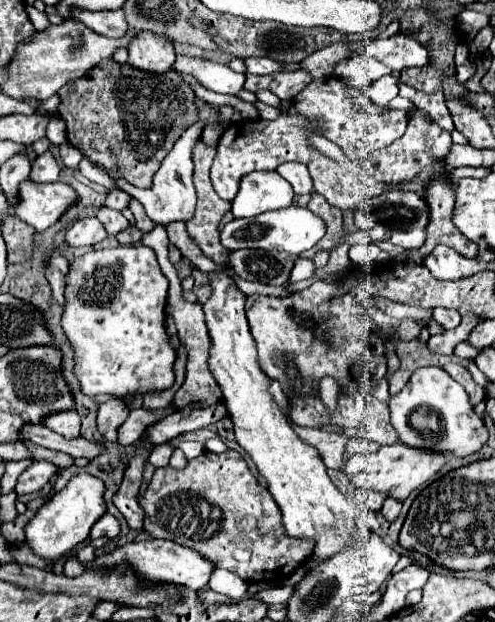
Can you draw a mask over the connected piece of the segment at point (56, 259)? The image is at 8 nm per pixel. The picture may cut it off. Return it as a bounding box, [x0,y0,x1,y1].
[46,253,68,307]

